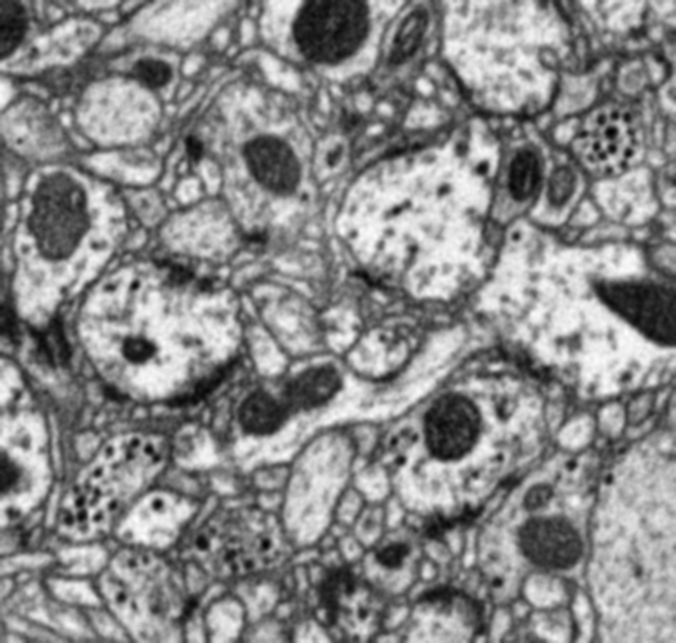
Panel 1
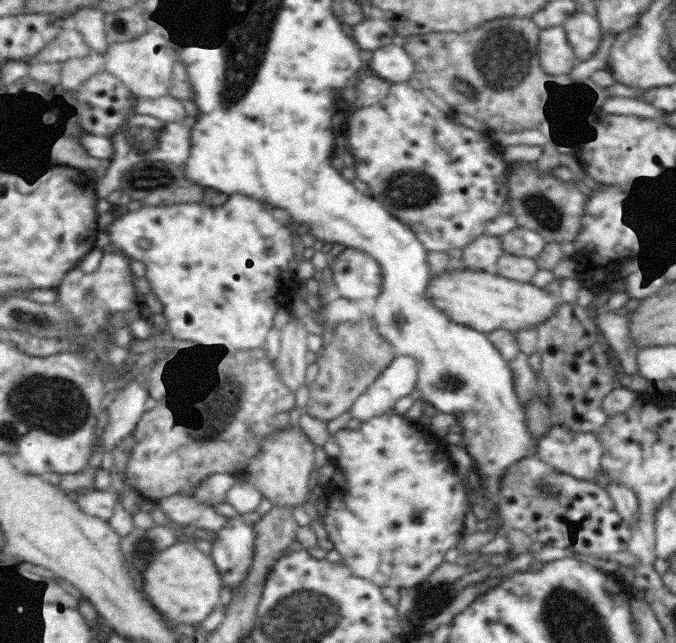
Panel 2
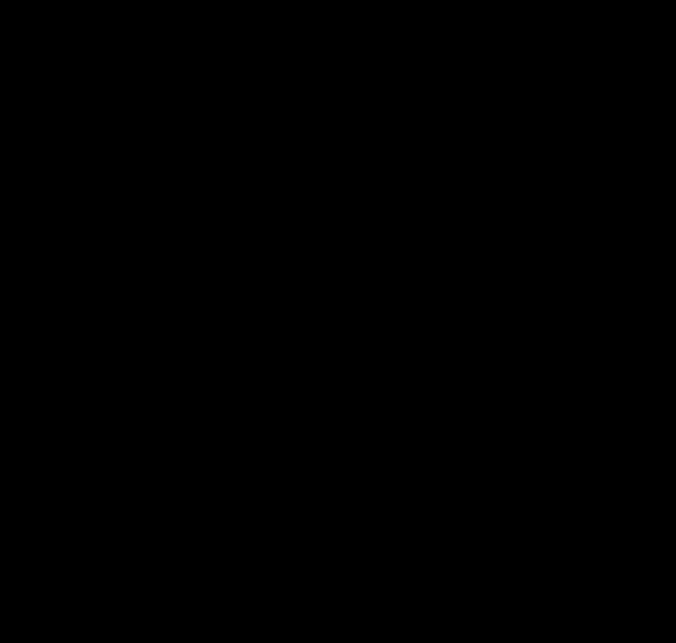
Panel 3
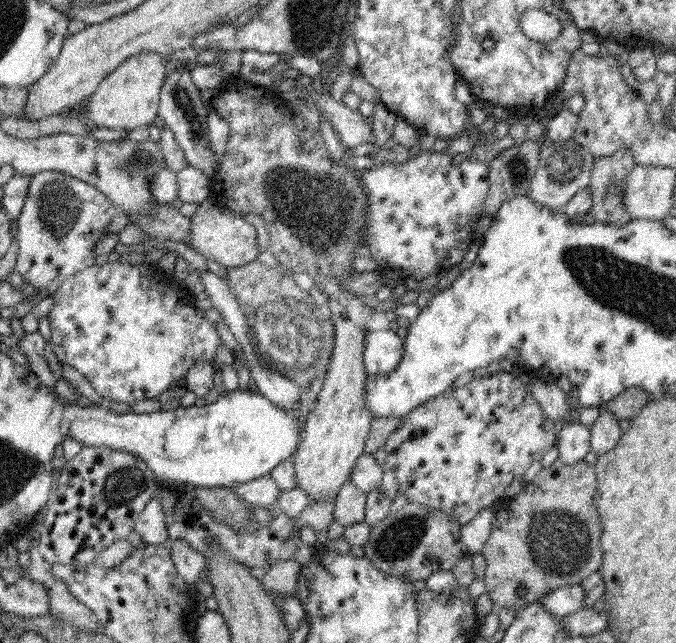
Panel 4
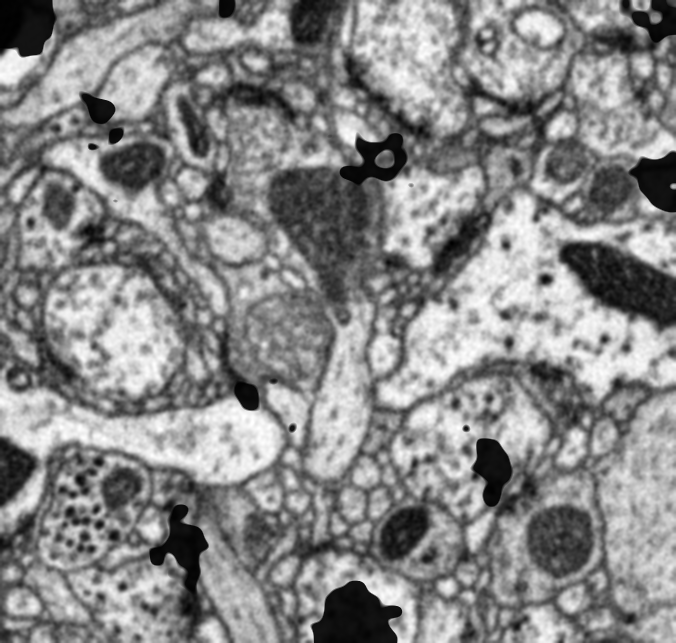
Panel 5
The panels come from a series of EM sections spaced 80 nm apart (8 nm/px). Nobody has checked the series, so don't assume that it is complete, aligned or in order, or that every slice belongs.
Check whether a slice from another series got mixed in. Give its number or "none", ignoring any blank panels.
none

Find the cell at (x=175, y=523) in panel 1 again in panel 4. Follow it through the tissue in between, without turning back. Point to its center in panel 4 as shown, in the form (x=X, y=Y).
(x=151, y=524)

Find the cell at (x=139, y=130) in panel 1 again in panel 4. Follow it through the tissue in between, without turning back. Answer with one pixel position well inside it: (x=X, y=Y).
(x=129, y=99)

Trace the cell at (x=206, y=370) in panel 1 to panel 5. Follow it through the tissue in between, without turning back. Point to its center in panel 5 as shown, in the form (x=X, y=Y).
(x=111, y=324)

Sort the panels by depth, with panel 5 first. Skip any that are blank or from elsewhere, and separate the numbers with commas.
5, 4, 2, 1

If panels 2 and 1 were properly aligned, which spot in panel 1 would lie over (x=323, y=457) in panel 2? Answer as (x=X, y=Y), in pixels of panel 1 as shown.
(x=210, y=275)

